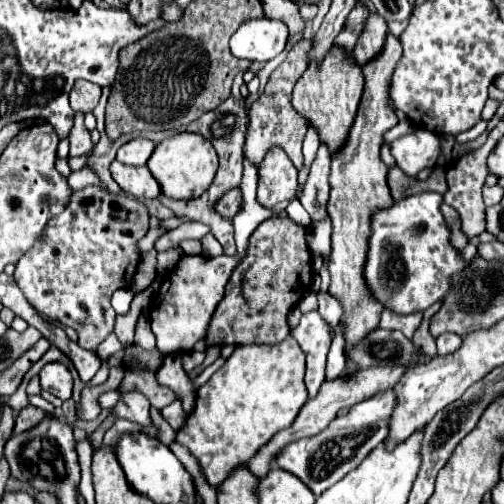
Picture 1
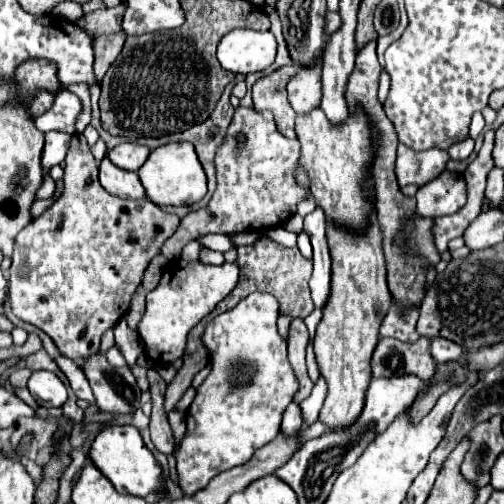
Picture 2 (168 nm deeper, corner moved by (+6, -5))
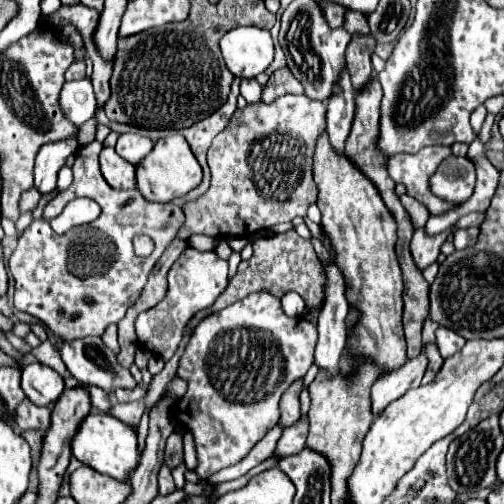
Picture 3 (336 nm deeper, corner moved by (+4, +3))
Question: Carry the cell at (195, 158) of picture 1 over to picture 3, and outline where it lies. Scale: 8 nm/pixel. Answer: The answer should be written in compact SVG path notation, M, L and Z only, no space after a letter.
M173 134L167 138L161 138L149 156L145 156L137 164L137 190L143 194L147 202L171 202L173 198L185 196L189 190L193 190L201 182L201 166L195 160L191 148L187 148L187 140L183 140L181 134Z

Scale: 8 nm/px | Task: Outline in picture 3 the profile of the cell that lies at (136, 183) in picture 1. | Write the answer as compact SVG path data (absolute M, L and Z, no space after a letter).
M103 146L99 154L101 174L107 180L107 184L115 190L133 190L135 188L135 166L121 158L115 148Z

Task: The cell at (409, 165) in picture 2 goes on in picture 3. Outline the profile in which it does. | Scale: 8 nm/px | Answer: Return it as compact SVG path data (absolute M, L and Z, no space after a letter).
M427 146L413 156L391 156L391 160L387 160L387 172L395 182L401 182L407 194L419 200L431 216L439 216L457 206L435 196L429 186L429 178L447 156L451 156L449 146Z

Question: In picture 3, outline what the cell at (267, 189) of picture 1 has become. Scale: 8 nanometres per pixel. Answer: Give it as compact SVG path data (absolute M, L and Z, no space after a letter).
M287 94L273 104L247 104L243 110L237 110L229 120L229 126L215 136L207 152L211 186L203 196L183 206L187 220L179 230L179 238L187 240L193 234L207 234L213 238L245 238L245 234L253 236L263 228L291 222L297 216L307 216L307 208L317 202L319 194L313 180L313 152L315 142L323 132L325 104L319 104L319 100L307 100L303 94Z

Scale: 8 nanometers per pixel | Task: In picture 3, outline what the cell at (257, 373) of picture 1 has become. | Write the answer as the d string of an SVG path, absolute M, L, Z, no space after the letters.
M255 292L235 306L231 304L229 308L203 318L195 326L177 368L177 376L187 380L187 392L177 402L177 414L173 412L173 418L175 422L179 420L179 424L195 438L199 458L197 474L201 480L241 462L247 452L277 424L281 394L313 366L315 344L317 326L305 318L289 318L281 308L281 300L269 292Z

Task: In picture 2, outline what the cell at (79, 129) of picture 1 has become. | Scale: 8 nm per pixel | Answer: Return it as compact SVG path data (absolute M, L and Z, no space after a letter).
M73 134L65 156L65 188L51 208L17 234L13 264L9 268L9 302L13 314L47 332L59 346L59 352L77 364L99 352L101 334L125 316L149 260L159 254L161 244L173 236L181 222L179 216L163 212L149 198L121 200L109 196L97 180L97 168L99 164L91 154L85 136Z

